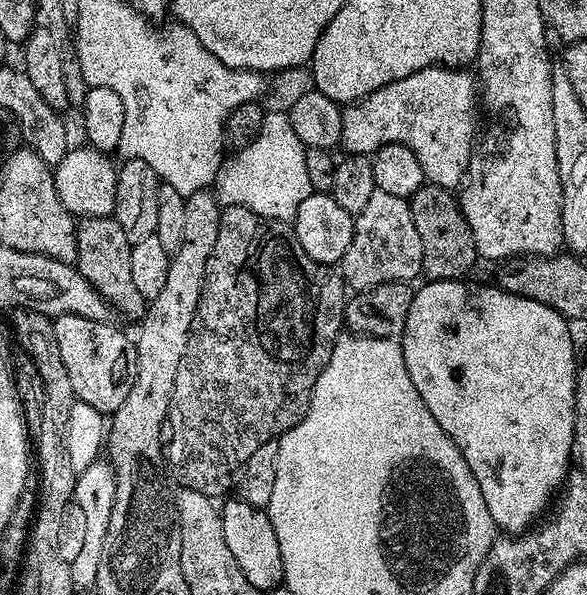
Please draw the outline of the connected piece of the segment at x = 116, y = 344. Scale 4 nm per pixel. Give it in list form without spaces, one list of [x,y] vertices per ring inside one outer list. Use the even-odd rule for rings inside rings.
[[[65,314],[53,319],[56,344],[64,360],[64,369],[72,380],[75,399],[92,404],[101,414],[110,416],[128,400],[132,384],[136,380],[136,348],[134,342],[122,330],[110,322],[84,320],[84,316]]]

